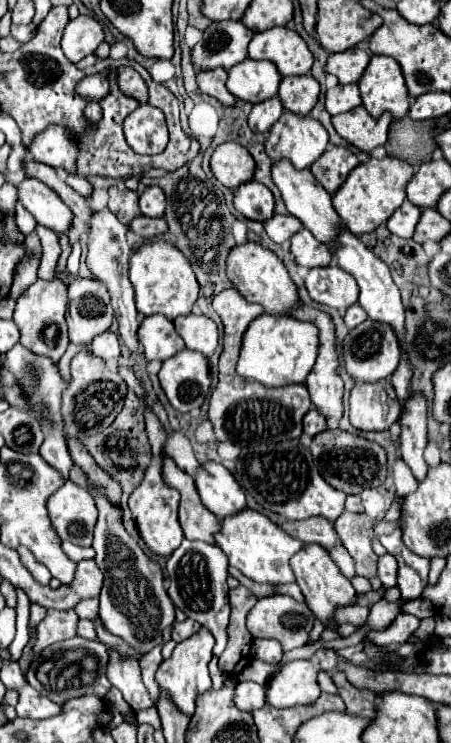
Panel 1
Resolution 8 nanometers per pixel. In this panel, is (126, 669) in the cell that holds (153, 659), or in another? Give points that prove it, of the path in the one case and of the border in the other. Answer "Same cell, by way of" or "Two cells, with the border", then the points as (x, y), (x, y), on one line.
Two cells, with the border (139, 660), (138, 664), (141, 668), (143, 684), (150, 693), (151, 699), (155, 701)

